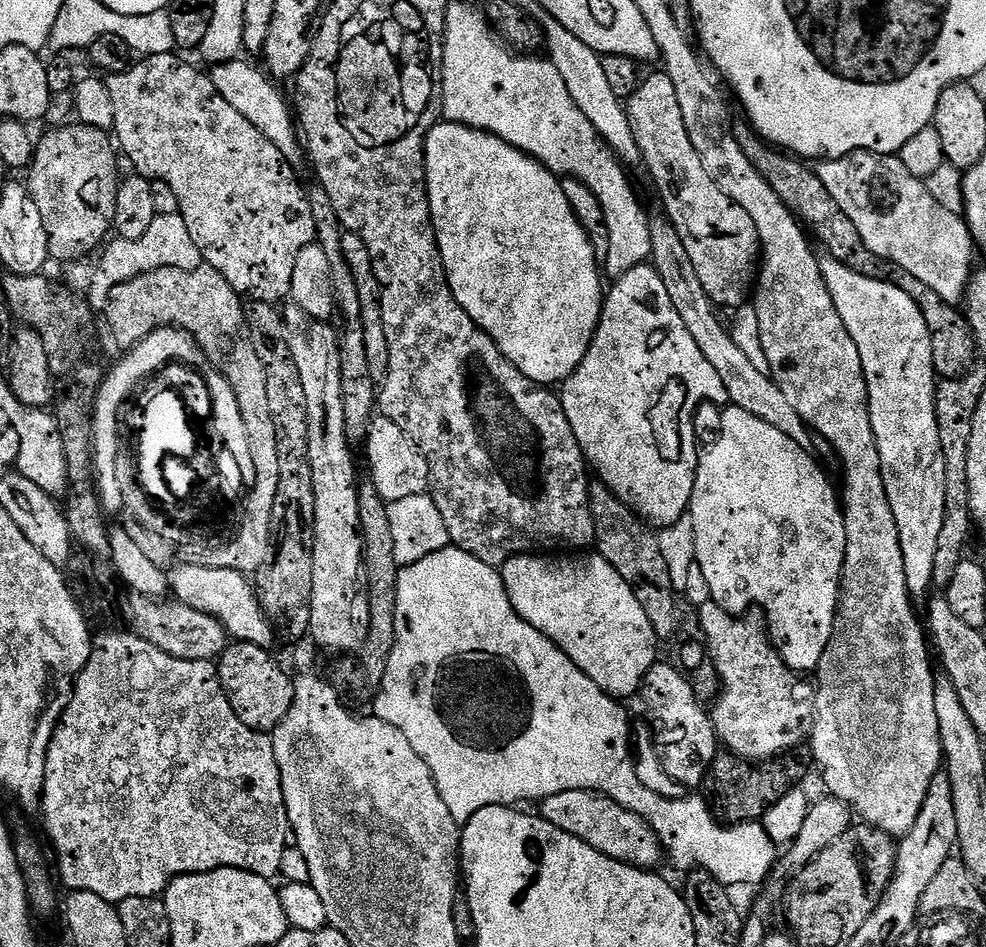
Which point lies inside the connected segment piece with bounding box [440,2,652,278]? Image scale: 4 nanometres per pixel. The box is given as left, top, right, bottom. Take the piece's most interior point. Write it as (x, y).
(523, 101)

